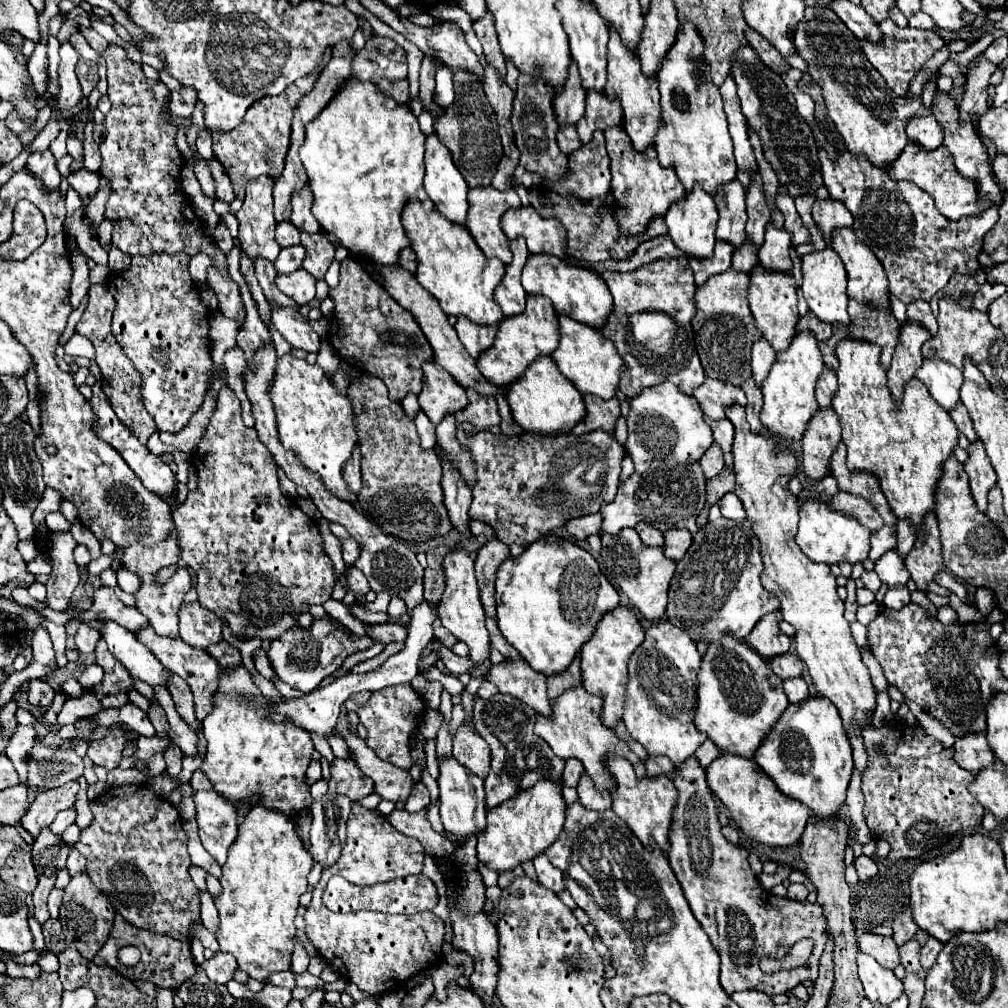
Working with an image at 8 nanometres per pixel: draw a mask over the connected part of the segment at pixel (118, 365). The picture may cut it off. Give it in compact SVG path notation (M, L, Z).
M103 283L91 285L89 287L89 301L87 301L87 309L83 311L81 321L77 323L75 331L85 335L87 339L91 339L93 347L95 347L95 357L97 357L97 365L101 367L101 387L115 411L115 415L119 417L119 421L131 429L131 433L145 443L145 417L149 417L149 413L143 407L143 399L141 399L141 375L135 371L133 363L127 359L127 355L123 353L123 349L115 343L115 337L111 335L111 313L115 309L113 303L113 295L109 295L109 289Z

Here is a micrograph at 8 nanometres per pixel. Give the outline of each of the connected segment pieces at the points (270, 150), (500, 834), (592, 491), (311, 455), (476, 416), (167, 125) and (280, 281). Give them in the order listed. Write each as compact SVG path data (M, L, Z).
M331 49L325 51L325 59L321 59L321 67L317 67L313 75L303 75L301 79L297 79L297 83L291 83L281 95L265 97L253 103L253 107L249 107L249 111L245 113L245 119L233 131L227 133L213 131L213 153L217 161L225 167L225 173L231 177L237 199L243 201L245 185L249 179L259 175L269 175L275 181L281 177L285 155L289 149L293 111L297 109L297 103L303 99L303 95L307 95L313 89L317 75L325 67L325 63L329 63L329 59L331 59Z
M539 781L535 787L521 791L487 813L487 827L477 837L477 859L497 873L513 871L525 861L535 859L555 843L559 831L563 829L565 807L561 787L551 781Z
M457 429L457 439L471 449L477 465L477 483L473 487L473 503L469 509L471 519L489 523L501 543L527 547L541 535L549 533L555 527L561 527L565 521L597 513L603 503L613 501L619 487L621 461L625 451L617 439L605 431L591 431L585 435L561 433L561 435L531 435L523 433L519 437L505 437L493 433L477 433L467 439L461 429Z
M291 355L277 361L275 383L271 385L269 395L277 415L277 431L283 447L295 451L299 463L323 479L327 491L333 491L339 499L355 503L357 497L347 489L341 475L353 447L359 443L349 399L337 395L333 383L325 377L319 365L309 365L305 359L293 359Z
M467 391L469 405L455 415L457 423L471 423L475 431L485 431L501 423L499 407L493 397L481 397L475 391Z
M109 45L107 59L107 83L111 111L105 117L107 137L99 145L103 163L101 177L109 179L111 195L105 205L105 219L113 221L113 245L129 257L153 253L207 253L211 265L207 269L207 287L219 299L219 311L233 319L237 325L245 321L245 307L239 285L229 277L225 253L203 231L203 221L197 217L189 195L181 187L181 169L185 165L183 155L175 145L177 131L187 131L191 119L177 119L169 115L169 89L163 81L151 81L145 77L139 63L127 59L125 49Z
M297 269L289 275L277 275L277 287L299 305L315 299L315 279L305 269Z

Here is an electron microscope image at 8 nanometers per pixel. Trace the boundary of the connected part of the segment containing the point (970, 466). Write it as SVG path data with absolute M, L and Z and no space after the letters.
M977 441L969 447L969 459L965 463L965 473L969 475L969 485L971 485L971 495L977 503L977 509L985 513L987 509L987 495L989 489L995 485L995 471L989 463L989 457L983 449L983 443Z

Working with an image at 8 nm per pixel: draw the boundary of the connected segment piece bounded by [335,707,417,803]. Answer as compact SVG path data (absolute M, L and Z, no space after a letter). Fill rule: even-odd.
M345 707L341 709L341 717L337 721L337 727L335 727L335 733L341 735L349 749L351 749L351 759L359 765L359 769L373 779L375 783L375 793L379 793L383 799L389 799L393 803L397 801L407 801L413 787L415 787L415 779L409 775L407 769L401 769L401 767L395 767L391 763L385 763L381 761L367 745L363 739L351 735L347 731L347 717L345 717Z

